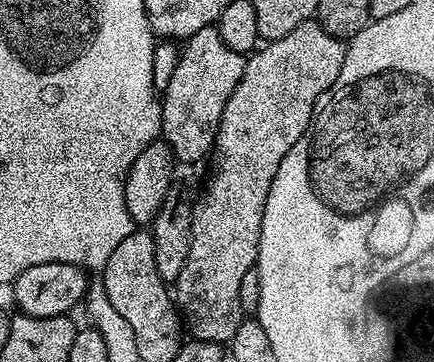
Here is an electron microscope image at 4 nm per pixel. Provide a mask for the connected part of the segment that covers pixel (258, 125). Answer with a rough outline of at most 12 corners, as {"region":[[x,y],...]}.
{"region":[[319,21],[261,44],[222,111],[174,282],[231,342],[270,183],[348,46]]}

